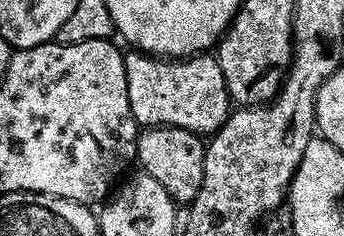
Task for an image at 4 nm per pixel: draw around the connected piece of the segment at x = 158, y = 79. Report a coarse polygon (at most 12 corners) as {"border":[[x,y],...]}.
{"border":[[214,55],[123,61],[140,126],[207,138],[233,101]]}

